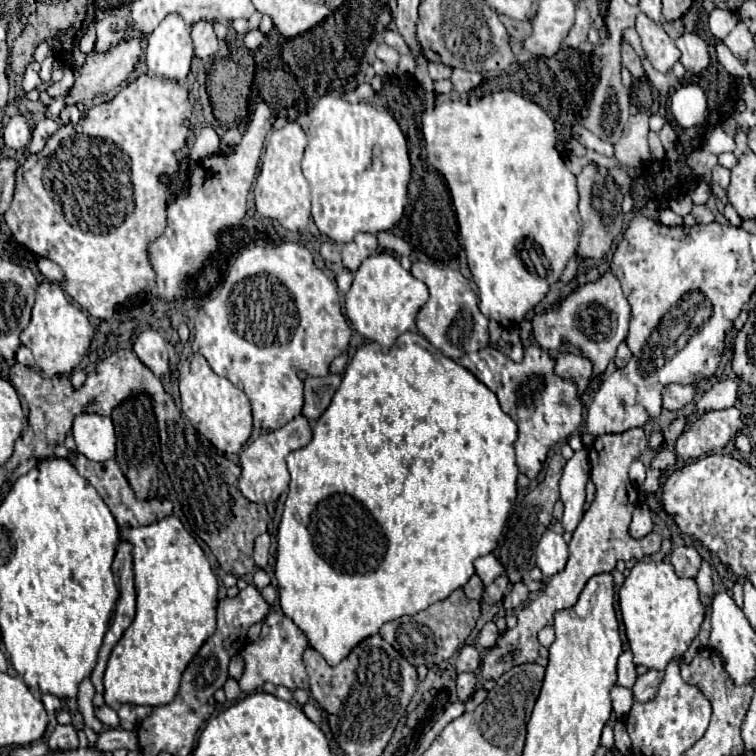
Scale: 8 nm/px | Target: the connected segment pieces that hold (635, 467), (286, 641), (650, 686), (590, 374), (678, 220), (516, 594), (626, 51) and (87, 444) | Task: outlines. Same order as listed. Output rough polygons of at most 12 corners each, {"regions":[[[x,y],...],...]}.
{"regions":[[[635,460],[629,468],[633,484],[645,482],[645,466]],[[271,610],[259,640],[241,650],[241,690],[265,682],[309,692],[307,636]],[[647,670],[637,678],[633,696],[651,700],[663,680],[663,672]],[[561,354],[557,374],[573,376],[581,394],[595,380],[593,362]],[[665,208],[659,214],[659,222],[665,226],[681,226],[683,218]],[[515,582],[503,598],[505,610],[527,604],[525,582]],[[627,42],[621,46],[623,66],[633,78],[643,78],[641,58]],[[111,418],[73,422],[77,452],[93,462],[115,456]]]}

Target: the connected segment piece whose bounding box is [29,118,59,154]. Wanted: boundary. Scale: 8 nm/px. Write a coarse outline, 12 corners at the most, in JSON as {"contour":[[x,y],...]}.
{"contour":[[39,120],[29,144],[31,154],[41,152],[49,136],[59,130],[59,124]]}

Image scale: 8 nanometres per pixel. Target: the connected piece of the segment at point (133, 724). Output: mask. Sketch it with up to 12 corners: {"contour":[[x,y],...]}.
{"contour":[[123,704],[119,720],[123,730],[135,730],[149,706]]}

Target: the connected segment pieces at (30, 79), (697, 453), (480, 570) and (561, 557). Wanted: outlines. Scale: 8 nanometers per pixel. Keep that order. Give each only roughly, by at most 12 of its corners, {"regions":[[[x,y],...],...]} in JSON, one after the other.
{"regions":[[[29,66],[23,74],[23,90],[31,92],[41,84],[39,74]],[[735,406],[709,410],[677,438],[689,462],[723,448],[747,426]],[[493,554],[475,560],[475,574],[491,584],[503,566]],[[547,530],[535,556],[543,576],[559,574],[569,558],[561,534]]]}

